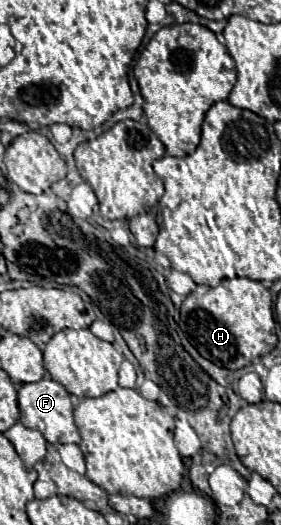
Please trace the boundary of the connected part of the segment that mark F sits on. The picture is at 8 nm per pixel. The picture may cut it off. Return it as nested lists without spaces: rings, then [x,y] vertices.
[[[44,378],[34,384],[22,384],[18,392],[18,408],[20,408],[20,422],[28,428],[38,430],[50,444],[80,444],[80,434],[74,424],[74,408],[70,402],[70,394],[60,382]]]

